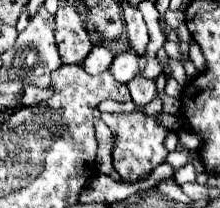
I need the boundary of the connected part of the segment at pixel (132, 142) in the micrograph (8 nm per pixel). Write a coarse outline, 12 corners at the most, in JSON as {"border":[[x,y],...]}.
{"border":[[101,113],[117,133],[113,169],[135,181],[167,159],[169,129],[133,113]]}

